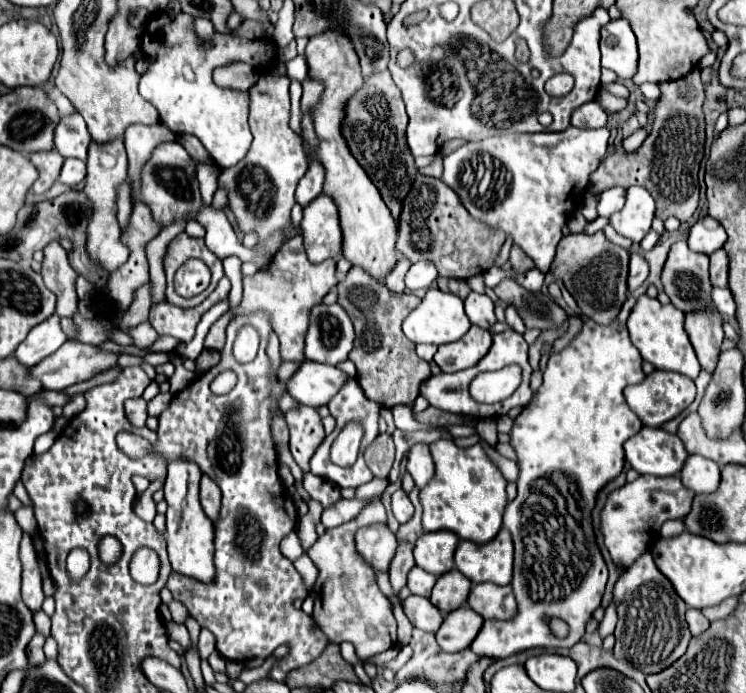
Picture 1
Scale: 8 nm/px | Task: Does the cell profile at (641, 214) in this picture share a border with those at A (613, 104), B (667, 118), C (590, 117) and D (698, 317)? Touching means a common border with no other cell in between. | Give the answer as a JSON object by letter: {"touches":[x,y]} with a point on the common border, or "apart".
{"A":"apart","B":{"touches":[649,193]},"C":"apart","D":"apart"}

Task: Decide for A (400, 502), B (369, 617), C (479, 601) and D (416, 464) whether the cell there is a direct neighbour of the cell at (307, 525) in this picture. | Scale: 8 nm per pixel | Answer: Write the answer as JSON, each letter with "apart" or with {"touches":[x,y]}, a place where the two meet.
{"A":"apart","B":{"touches":[312,545]},"C":"apart","D":"apart"}

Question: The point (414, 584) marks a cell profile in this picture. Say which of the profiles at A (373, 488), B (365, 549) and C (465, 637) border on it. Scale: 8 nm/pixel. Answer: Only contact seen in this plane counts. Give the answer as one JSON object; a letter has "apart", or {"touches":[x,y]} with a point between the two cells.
{"A":"apart","B":"apart","C":"apart"}

